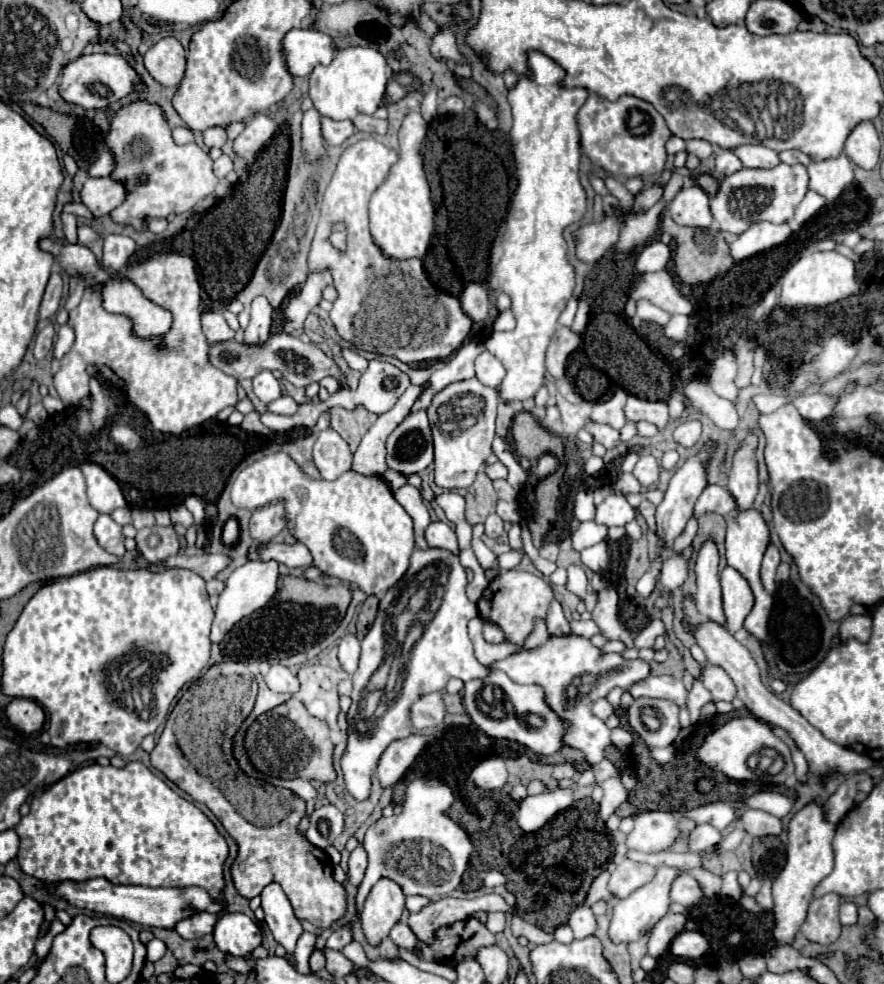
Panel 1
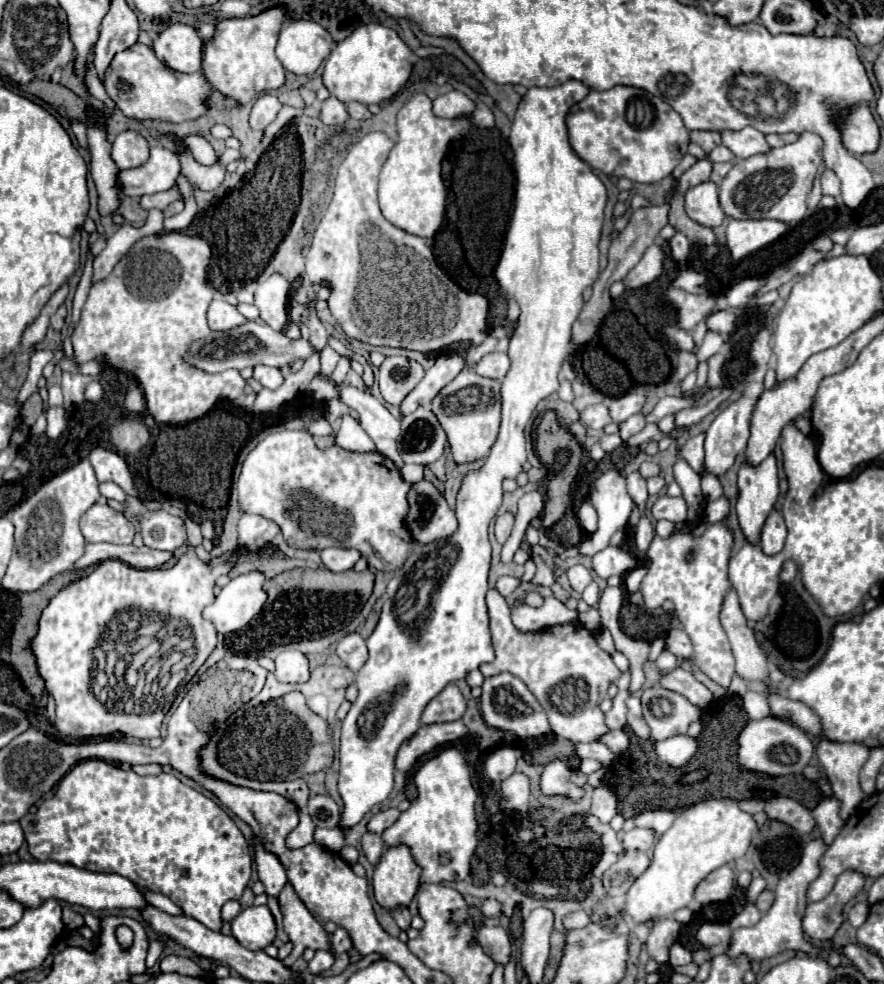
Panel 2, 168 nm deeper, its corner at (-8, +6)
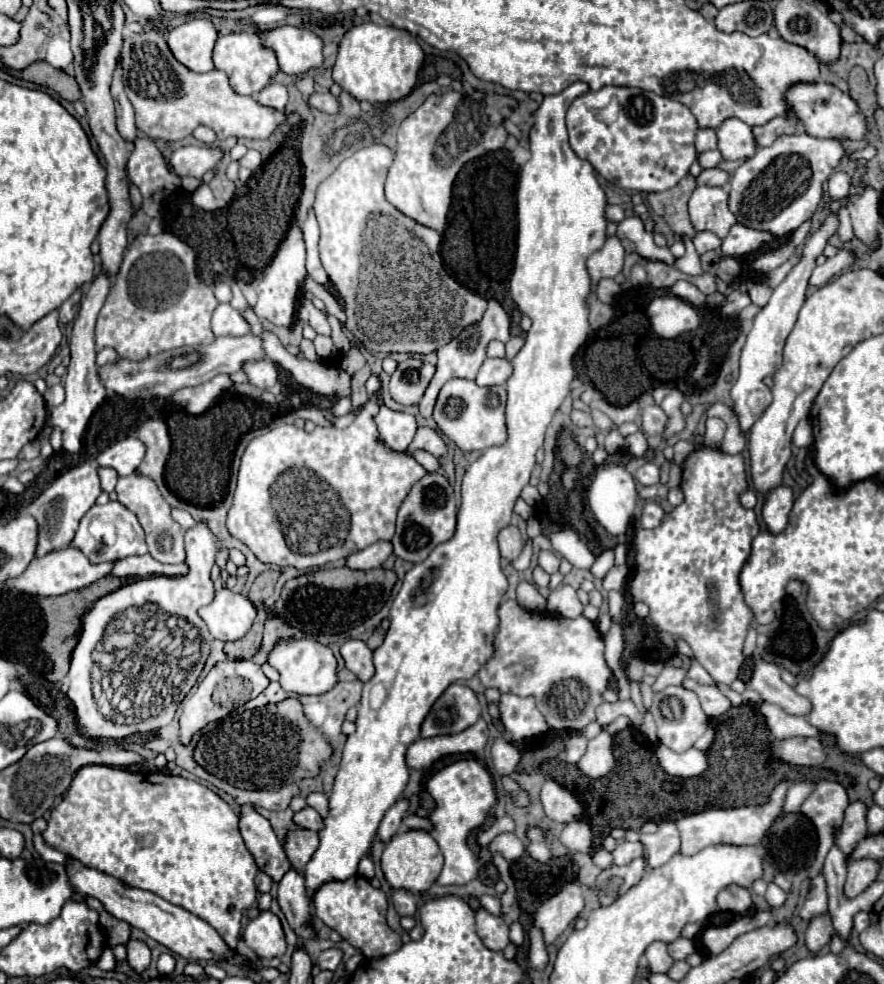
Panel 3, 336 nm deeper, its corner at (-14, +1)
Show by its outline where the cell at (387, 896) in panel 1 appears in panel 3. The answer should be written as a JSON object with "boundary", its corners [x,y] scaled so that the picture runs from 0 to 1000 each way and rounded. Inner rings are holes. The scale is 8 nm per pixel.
{"boundary":[[[464,842],[452,849],[446,849],[432,869],[432,885],[434,885],[434,891],[441,897],[441,901],[459,903],[464,908],[484,905],[486,899],[498,889],[500,877],[502,877],[502,873],[495,863],[495,857],[482,845],[475,845],[475,842]]]}

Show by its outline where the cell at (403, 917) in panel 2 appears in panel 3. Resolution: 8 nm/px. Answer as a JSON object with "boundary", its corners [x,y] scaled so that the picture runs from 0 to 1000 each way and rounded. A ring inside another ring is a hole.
{"boundary":[[[443,905],[443,918],[452,932],[466,932],[471,928],[471,912],[464,905]]]}

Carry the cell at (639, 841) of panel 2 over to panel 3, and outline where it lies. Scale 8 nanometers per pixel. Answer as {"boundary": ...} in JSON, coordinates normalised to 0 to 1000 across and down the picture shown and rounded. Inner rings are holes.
{"boundary":[[[701,855],[701,857],[699,857],[699,861],[692,865],[697,879],[713,877],[715,873],[726,871],[726,867],[729,867],[729,857],[726,857],[726,855],[719,855],[719,857],[713,857],[713,855]]]}

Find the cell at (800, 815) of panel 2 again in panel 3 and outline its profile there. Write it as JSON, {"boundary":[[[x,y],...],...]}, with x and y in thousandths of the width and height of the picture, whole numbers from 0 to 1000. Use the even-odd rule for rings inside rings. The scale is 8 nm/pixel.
{"boundary":[[[928,794],[905,820],[905,826],[921,838],[925,847],[928,873],[932,873],[937,863],[943,859],[943,842],[950,840],[957,818],[959,808],[950,796]]]}

